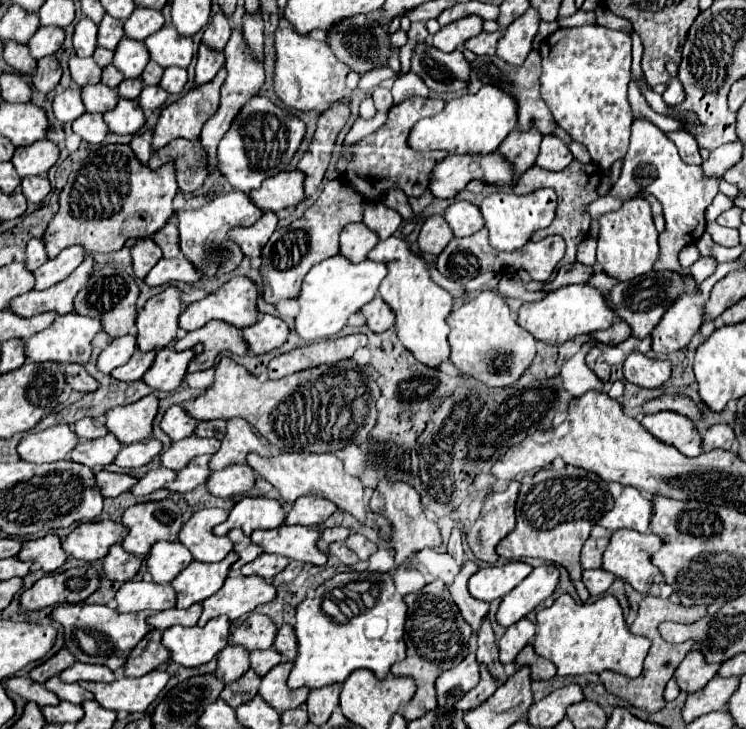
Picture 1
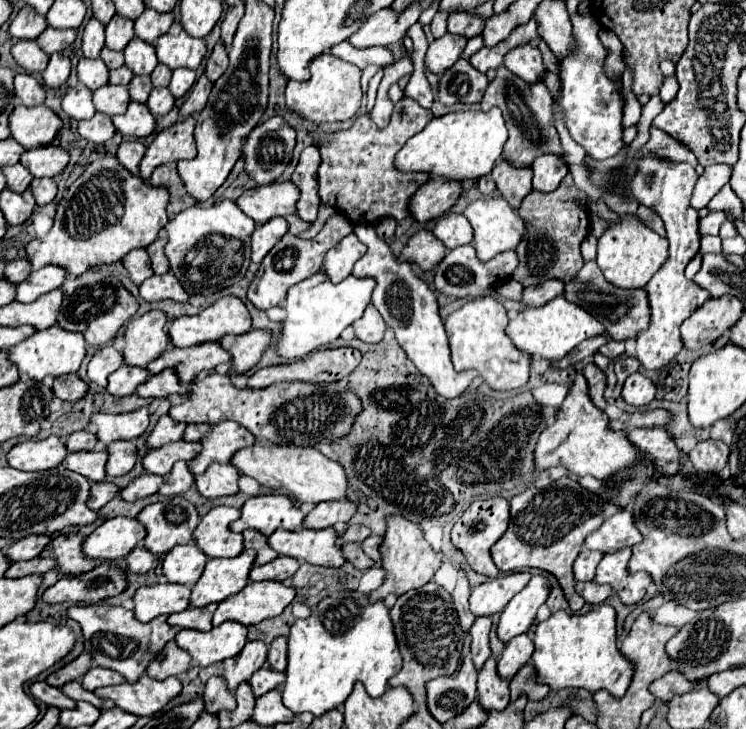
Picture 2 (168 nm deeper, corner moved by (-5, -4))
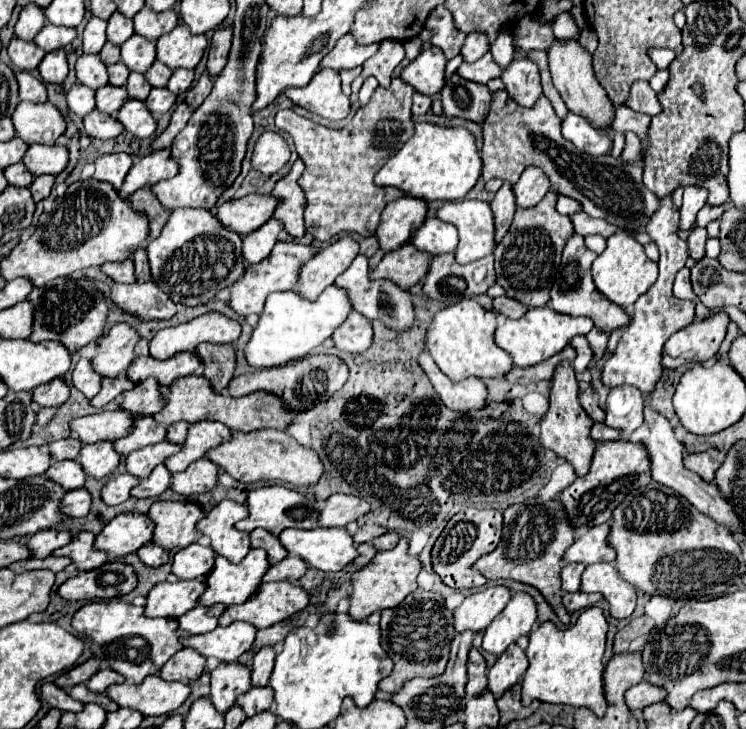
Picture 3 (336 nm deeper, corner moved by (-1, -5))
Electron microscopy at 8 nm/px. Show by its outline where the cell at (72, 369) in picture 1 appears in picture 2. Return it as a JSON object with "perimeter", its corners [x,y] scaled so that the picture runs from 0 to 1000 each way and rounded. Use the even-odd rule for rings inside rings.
{"perimeter":[[[87,514],[71,523],[71,542],[82,550],[103,550],[117,539],[117,528],[101,514]]]}

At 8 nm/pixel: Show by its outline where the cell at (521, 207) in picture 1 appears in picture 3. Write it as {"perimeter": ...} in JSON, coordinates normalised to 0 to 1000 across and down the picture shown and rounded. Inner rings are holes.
{"perimeter":[[[618,274],[599,277],[586,299],[605,305],[615,313],[615,337],[610,354],[615,362],[637,359],[664,343],[664,302],[653,277],[647,274]]]}

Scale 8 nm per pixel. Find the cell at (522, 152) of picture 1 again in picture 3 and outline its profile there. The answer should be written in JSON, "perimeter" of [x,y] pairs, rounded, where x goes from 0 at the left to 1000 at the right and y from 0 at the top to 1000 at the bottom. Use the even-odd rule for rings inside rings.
{"perimeter":[[[674,250],[674,255],[666,261],[658,277],[658,288],[664,296],[664,329],[669,332],[680,321],[690,294],[690,269],[685,263],[685,252]]]}

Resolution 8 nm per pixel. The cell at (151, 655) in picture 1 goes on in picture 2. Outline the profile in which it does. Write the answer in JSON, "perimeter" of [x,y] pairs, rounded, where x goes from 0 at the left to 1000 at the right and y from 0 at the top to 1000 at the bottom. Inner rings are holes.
{"perimeter":[[[229,879],[218,890],[218,898],[213,898],[213,904],[208,904],[208,909],[202,909],[202,915],[197,918],[197,926],[218,934],[229,926],[248,923],[253,915],[256,915],[256,898],[248,890],[237,888],[235,879]]]}

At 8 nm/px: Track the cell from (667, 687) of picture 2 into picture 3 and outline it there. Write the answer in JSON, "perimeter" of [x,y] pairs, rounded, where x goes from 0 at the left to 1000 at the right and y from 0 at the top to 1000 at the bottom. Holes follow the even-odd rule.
{"perimeter":[[[867,933],[857,936],[854,941],[849,941],[838,949],[838,960],[846,974],[857,974],[857,971],[862,974],[865,968],[870,968],[875,963],[889,963],[891,955],[894,955],[894,949],[889,949],[881,938],[873,938]]]}

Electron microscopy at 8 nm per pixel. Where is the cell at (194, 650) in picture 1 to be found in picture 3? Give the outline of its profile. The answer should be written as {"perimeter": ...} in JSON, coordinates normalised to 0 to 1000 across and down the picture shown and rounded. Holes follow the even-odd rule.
{"perimeter":[[[331,853],[291,859],[277,870],[245,872],[245,886],[264,892],[269,900],[288,900],[296,908],[315,908],[328,892],[336,889],[345,861]]]}

